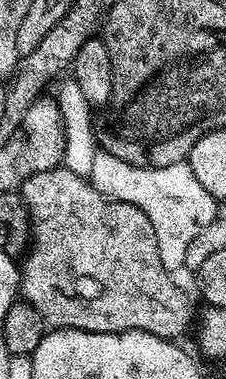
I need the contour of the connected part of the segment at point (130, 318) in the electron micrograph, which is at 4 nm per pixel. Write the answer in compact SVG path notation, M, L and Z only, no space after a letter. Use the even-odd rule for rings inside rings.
M57 167L55 169L47 169L46 171L38 171L38 175L30 175L24 181L22 186L22 196L26 207L28 208L28 218L32 221L32 235L38 235L38 249L36 249L36 255L34 259L30 261L30 265L22 265L19 270L20 274L20 288L19 292L22 294L23 300L29 301L41 315L44 316L45 322L49 326L58 329L86 329L91 333L124 333L127 329L140 329L143 333L153 333L159 337L166 337L169 339L180 339L180 336L188 329L188 324L193 324L194 321L194 309L188 306L188 297L182 290L176 286L176 281L173 274L166 267L162 267L162 259L158 255L158 239L154 235L154 223L150 223L150 219L146 219L146 215L138 208L134 207L130 203L125 201L115 201L113 197L107 197L105 193L100 193L92 185L91 180L79 177L77 174L71 172L71 170L65 167ZM76 219L142 219L142 259L140 259L140 241L138 241L138 247L134 241L130 241L130 251L128 251L128 259L122 259L120 255L120 261L116 263L116 267L120 267L120 273L118 275L110 275L110 277L58 277L56 271L58 271L58 257L62 259L62 243L68 241L70 237L74 237L74 229L76 229Z

